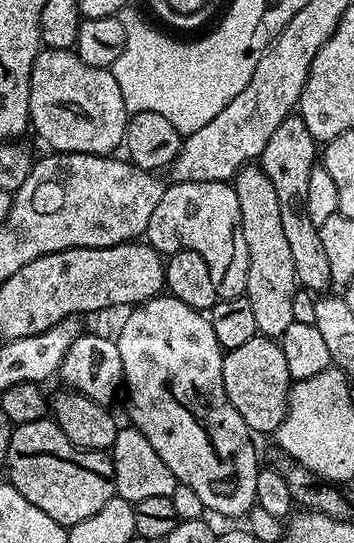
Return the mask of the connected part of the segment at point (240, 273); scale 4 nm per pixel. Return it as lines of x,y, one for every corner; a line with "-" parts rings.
174,182
167,185
164,196
160,196
160,204
156,204
156,212
152,212
152,220
148,220
144,238
153,250
157,250
163,256
169,256
181,250
200,252
204,264
208,264
208,273
212,275
212,285
215,286
219,299
240,298
245,295
248,284
248,244
244,244
244,228
240,224
240,200
236,200
236,192
230,182

